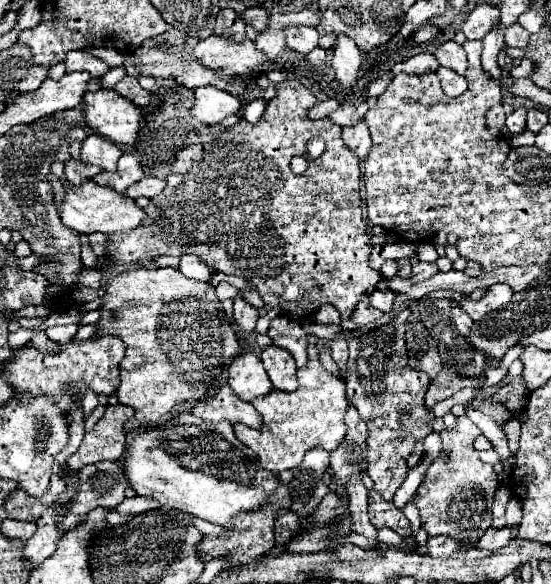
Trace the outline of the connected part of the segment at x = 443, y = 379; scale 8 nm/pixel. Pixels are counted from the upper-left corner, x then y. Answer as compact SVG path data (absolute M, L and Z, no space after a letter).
M446 372L438 374L430 382L430 386L428 386L428 392L426 392L426 408L432 410L434 404L450 398L452 394L456 394L458 390L462 390L466 386L474 386L476 388L480 384L476 382L476 378L460 378L460 376L452 376L452 374L446 374Z

